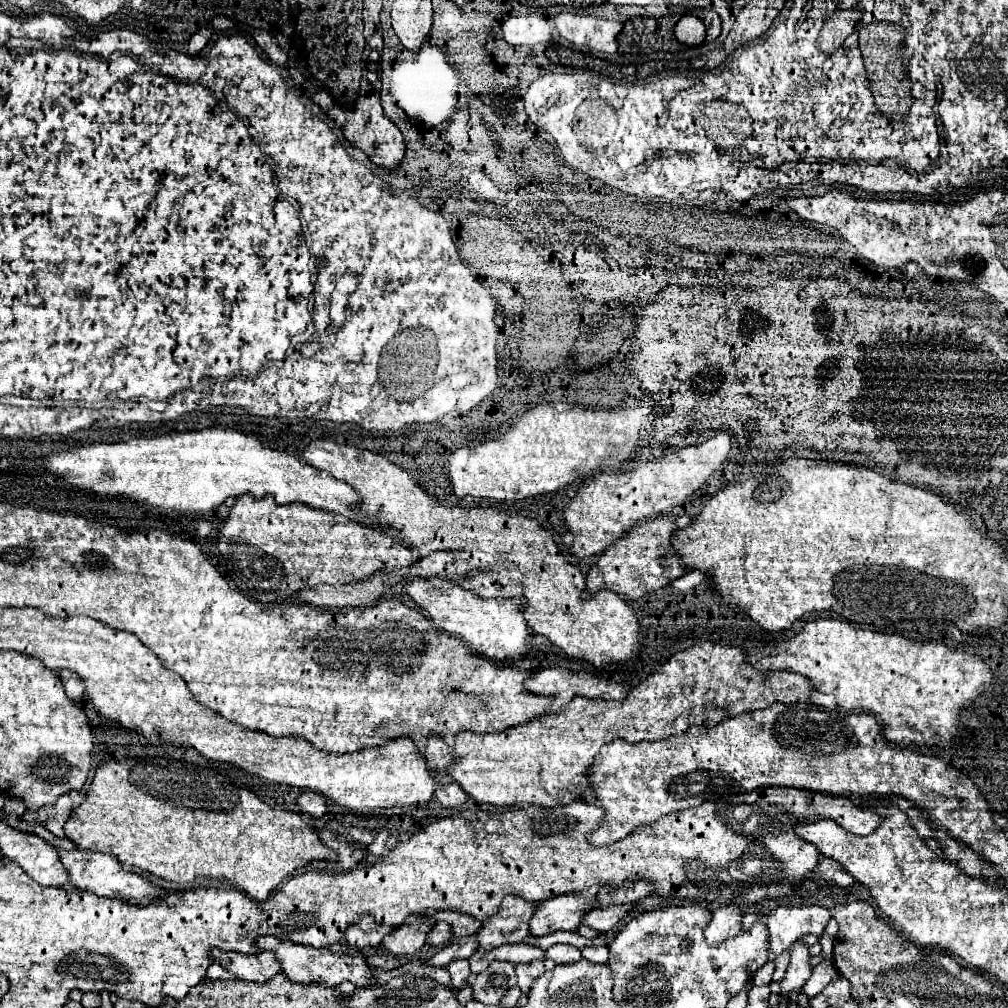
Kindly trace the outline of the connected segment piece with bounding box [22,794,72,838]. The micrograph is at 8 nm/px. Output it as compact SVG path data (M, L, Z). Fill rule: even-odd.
M62 794L62 796L58 796L56 804L46 804L34 812L26 810L22 814L22 820L30 822L30 824L42 824L54 836L64 838L64 824L70 818L70 812L72 812L72 800L68 794Z

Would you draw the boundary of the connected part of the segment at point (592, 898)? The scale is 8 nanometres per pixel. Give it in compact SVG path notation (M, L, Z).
M606 884L590 886L586 890L562 894L552 900L540 902L536 914L530 920L530 934L546 936L556 930L576 932L582 924L582 916L596 908L596 894L602 888L606 888Z

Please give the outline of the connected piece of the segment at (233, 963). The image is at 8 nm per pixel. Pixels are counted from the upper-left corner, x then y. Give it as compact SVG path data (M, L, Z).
M212 952L214 958L222 964L222 968L230 970L242 980L248 982L264 982L274 978L282 966L278 964L274 952L262 952L258 956L252 954L238 954L238 952Z

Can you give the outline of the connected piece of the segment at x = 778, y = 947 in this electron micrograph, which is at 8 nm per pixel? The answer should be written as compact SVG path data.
M780 906L766 918L770 930L770 950L780 954L806 934L820 936L832 918L829 909L822 906Z

